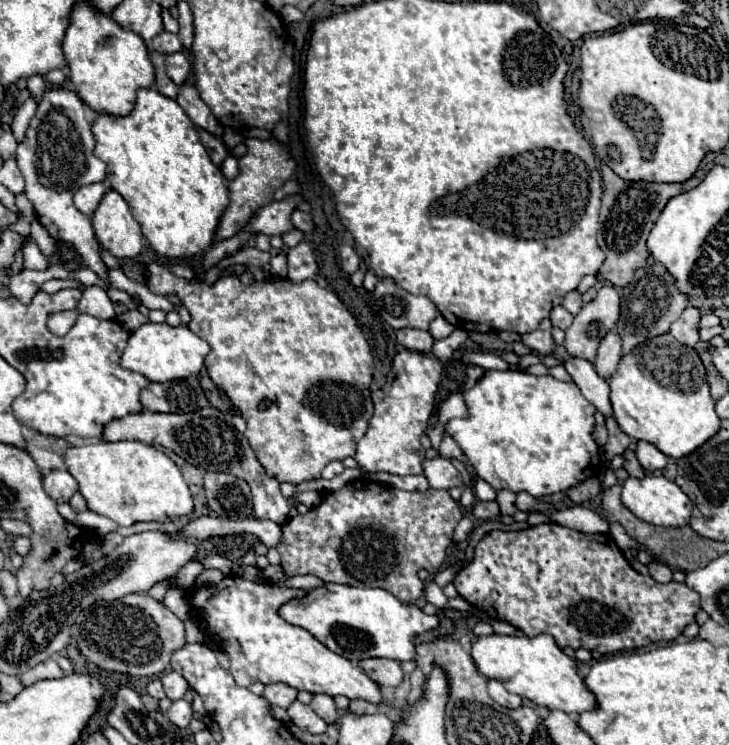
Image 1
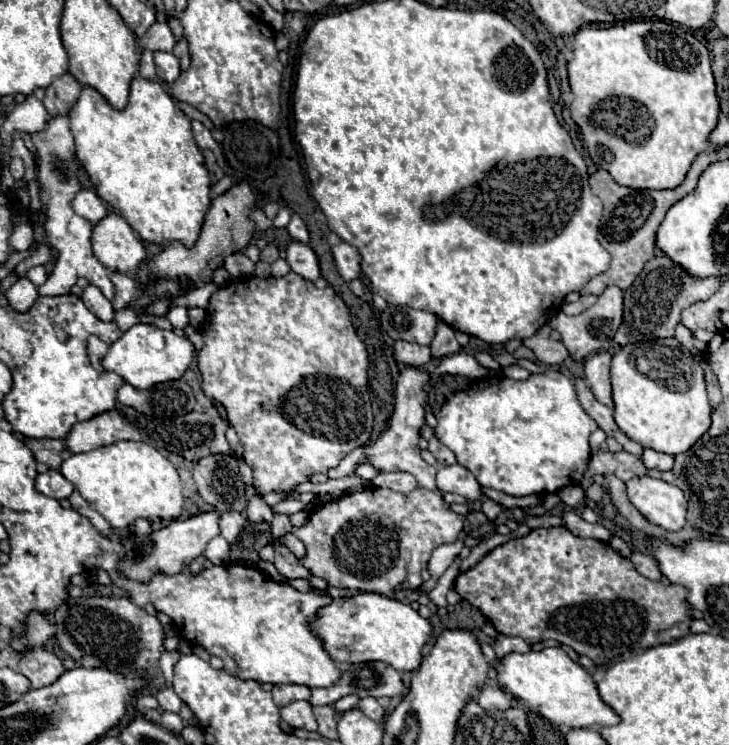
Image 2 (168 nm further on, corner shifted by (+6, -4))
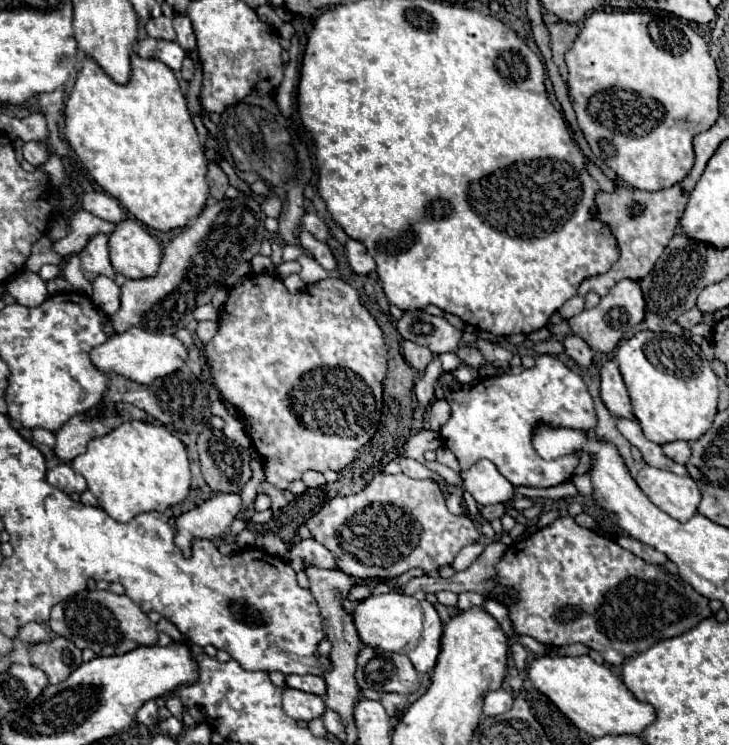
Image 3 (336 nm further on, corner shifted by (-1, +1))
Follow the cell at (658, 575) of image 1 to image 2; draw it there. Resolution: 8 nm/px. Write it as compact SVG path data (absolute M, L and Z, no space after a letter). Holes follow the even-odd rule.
M632 552L632 554L630 554L630 562L634 564L634 568L636 568L642 576L646 576L646 578L650 578L650 580L660 580L662 572L660 572L656 560L654 560L650 554Z

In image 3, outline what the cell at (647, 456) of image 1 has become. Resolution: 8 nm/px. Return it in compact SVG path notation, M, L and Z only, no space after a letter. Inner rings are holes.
M673 441L673 443L665 443L661 447L665 451L665 455L669 459L673 459L675 463L687 463L687 459L691 457L691 447L687 441Z

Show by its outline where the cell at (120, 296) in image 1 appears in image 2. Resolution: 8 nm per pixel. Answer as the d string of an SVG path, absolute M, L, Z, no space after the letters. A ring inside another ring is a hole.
M56 116L48 120L46 130L32 134L34 146L38 150L38 170L36 180L40 182L40 200L46 204L46 218L44 218L44 230L48 236L48 242L52 248L58 250L58 260L48 280L38 288L40 296L62 296L69 294L70 288L76 284L78 278L86 278L90 284L98 286L108 300L114 296L114 284L110 282L110 270L100 264L100 260L92 252L92 224L86 218L80 218L70 208L70 200L80 190L80 176L78 176L78 160L74 152L74 138L68 128L66 116Z

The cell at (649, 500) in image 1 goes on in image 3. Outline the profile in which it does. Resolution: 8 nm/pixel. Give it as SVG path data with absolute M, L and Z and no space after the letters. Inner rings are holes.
M643 465L635 481L653 505L657 505L673 519L685 523L697 513L701 493L697 483L689 475L679 477L663 469Z

